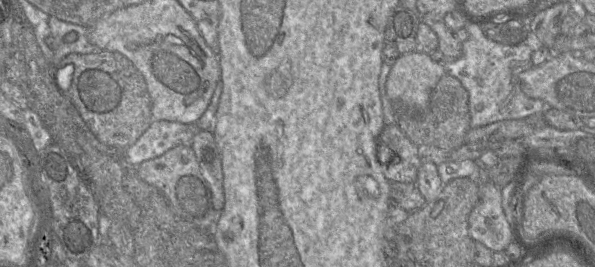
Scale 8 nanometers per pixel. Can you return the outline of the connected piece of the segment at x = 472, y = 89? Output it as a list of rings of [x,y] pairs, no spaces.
[[[467,22],[464,28],[469,37],[463,43],[461,56],[446,62],[444,68],[446,73],[457,78],[469,93],[471,128],[544,113],[547,108],[546,103],[528,97],[522,91],[519,81],[519,75],[533,66],[533,52],[543,46],[534,33],[531,31],[530,37],[523,43],[509,46],[488,39],[480,24]]]

